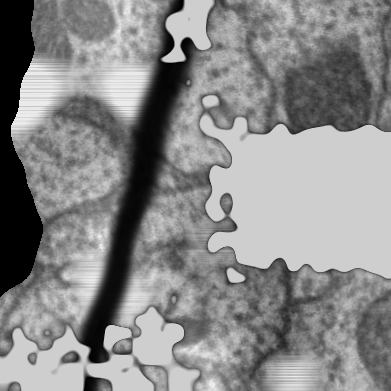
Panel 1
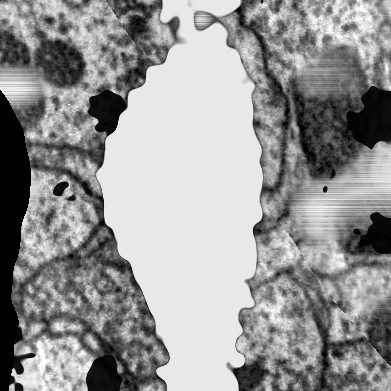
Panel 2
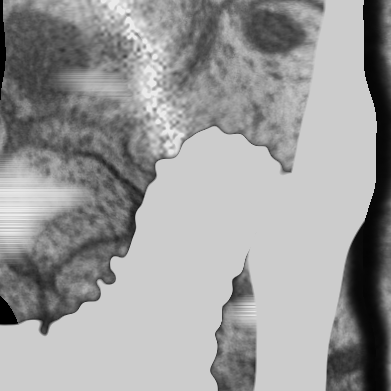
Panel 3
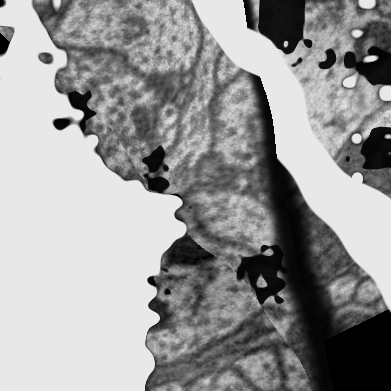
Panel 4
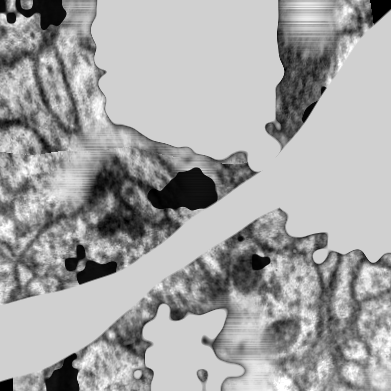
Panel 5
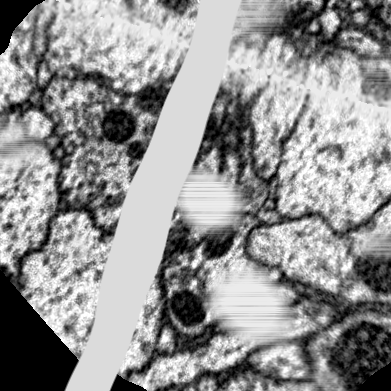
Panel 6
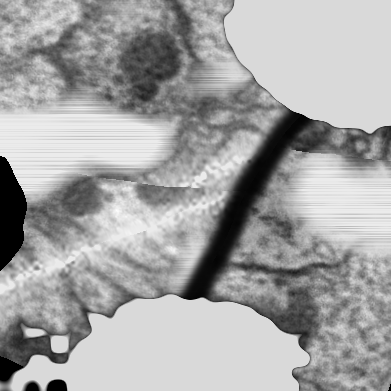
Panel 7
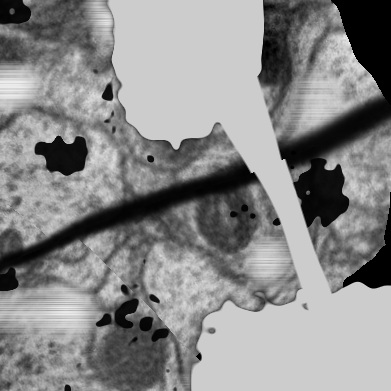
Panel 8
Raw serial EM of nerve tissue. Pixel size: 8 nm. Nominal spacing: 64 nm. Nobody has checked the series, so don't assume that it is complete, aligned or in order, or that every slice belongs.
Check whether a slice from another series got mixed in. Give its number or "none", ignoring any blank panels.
none

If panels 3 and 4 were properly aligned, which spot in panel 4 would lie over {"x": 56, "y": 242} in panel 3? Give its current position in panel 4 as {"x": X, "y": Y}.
{"x": 99, "y": 30}

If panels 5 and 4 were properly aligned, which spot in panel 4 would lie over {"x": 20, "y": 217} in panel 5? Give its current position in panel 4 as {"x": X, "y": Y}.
{"x": 100, "y": 25}

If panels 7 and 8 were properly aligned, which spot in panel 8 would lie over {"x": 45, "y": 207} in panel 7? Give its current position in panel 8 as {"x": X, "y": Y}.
{"x": 291, "y": 27}

